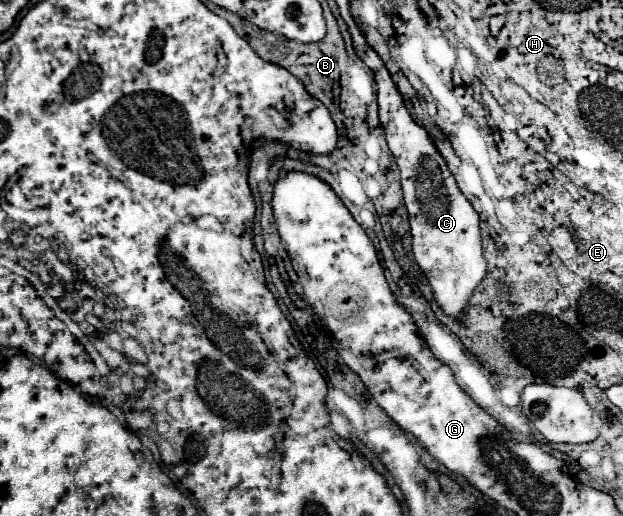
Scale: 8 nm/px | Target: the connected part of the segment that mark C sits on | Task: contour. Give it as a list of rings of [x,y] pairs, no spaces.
[[[351,20],[349,32],[357,56],[373,70],[377,82],[377,100],[379,100],[379,118],[385,128],[389,150],[401,172],[401,186],[405,196],[405,206],[409,210],[411,234],[413,234],[413,254],[421,270],[425,272],[437,304],[445,314],[459,318],[467,306],[471,292],[485,278],[487,266],[481,254],[481,230],[479,216],[471,202],[459,190],[453,174],[449,172],[443,156],[439,154],[433,138],[421,128],[405,108],[403,96],[399,94],[395,82],[391,80],[389,70],[385,68],[379,54],[367,44],[365,34]]]

